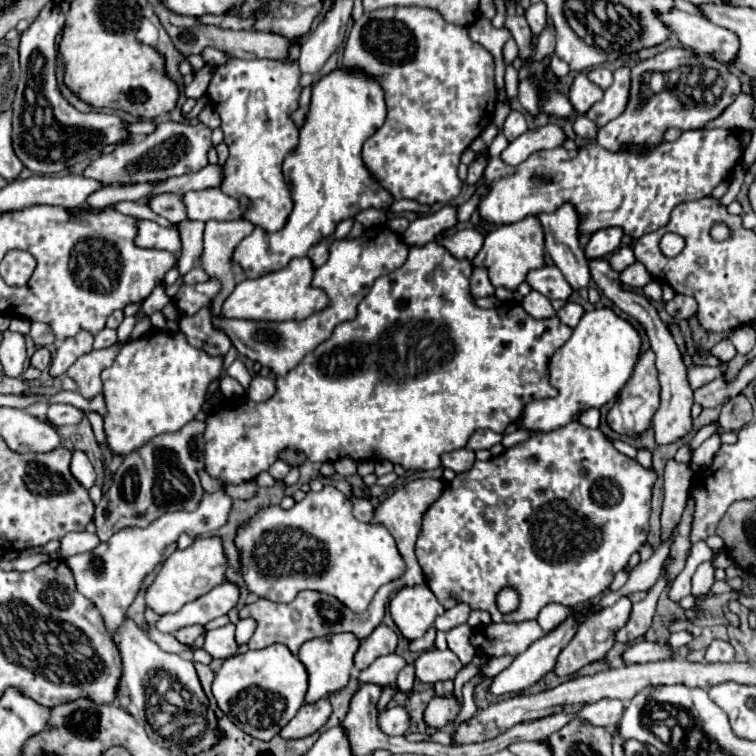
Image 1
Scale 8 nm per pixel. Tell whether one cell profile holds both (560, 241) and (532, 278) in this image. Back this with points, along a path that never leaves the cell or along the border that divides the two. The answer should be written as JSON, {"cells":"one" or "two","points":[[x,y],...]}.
{"cells":"two","points":[[550,262],[560,268],[564,278],[566,278],[566,281],[568,281],[573,290]]}

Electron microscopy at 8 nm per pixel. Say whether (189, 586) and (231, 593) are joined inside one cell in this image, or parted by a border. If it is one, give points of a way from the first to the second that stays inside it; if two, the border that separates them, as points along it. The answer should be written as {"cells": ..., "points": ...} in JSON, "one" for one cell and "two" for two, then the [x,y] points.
{"cells":"two","points":[[160,616],[178,612],[184,604],[204,596],[212,588],[223,584],[225,581]]}

